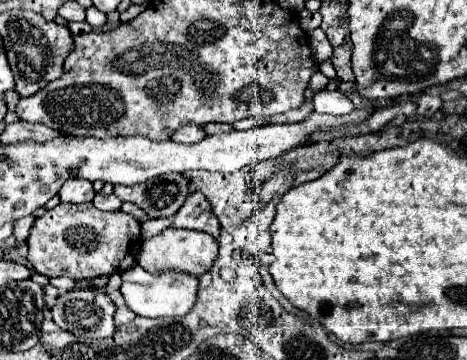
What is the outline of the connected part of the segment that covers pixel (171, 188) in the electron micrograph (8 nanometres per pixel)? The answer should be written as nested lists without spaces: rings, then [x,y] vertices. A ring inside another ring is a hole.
[[[167,173],[131,187],[115,185],[115,195],[121,201],[139,205],[151,219],[171,217],[189,195],[189,179],[183,173]]]

